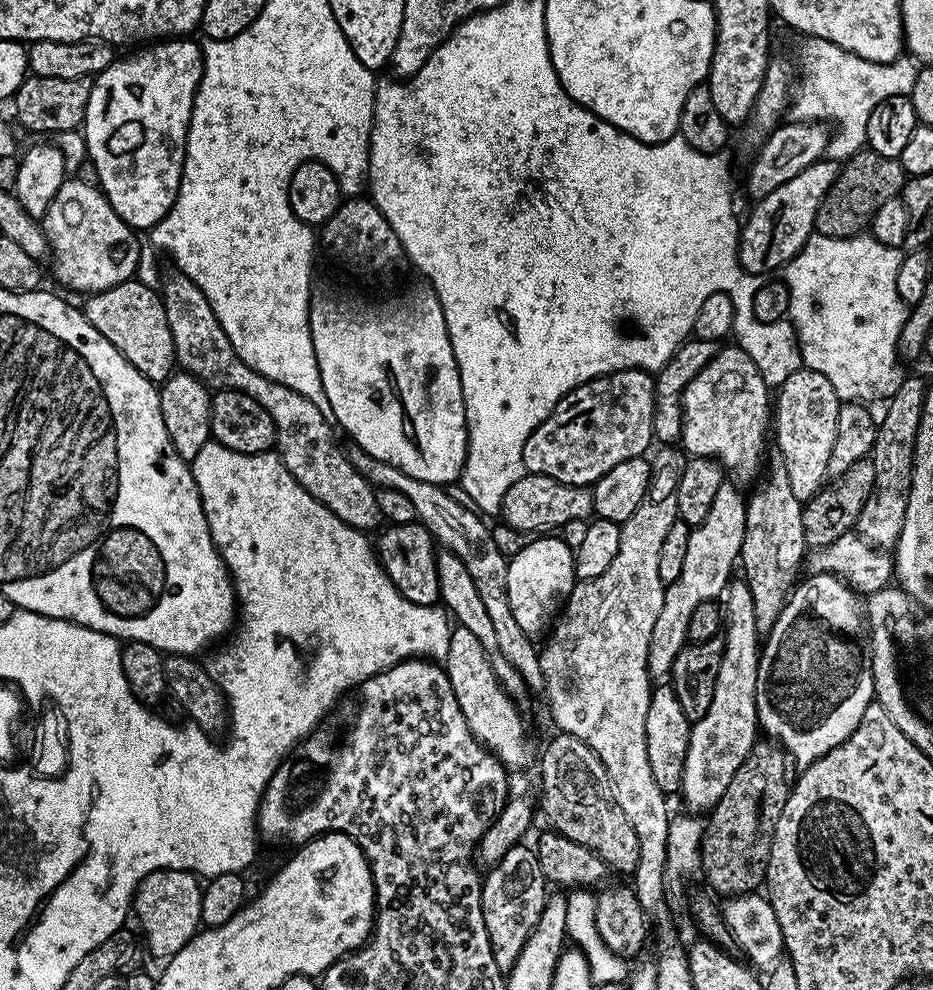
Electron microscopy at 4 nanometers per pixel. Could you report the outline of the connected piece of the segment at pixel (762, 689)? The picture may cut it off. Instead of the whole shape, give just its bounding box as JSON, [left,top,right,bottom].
[756,572,876,770]

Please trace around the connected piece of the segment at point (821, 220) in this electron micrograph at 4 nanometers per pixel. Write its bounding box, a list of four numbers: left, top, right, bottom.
[815,150,906,238]

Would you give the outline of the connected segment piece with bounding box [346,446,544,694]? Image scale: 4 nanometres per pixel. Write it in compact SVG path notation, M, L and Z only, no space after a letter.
M355 446L349 447L346 455L352 461L352 465L377 489L393 488L394 490L402 490L402 494L406 494L406 498L410 498L410 502L414 502L414 510L416 511L418 520L427 526L437 545L441 549L453 552L458 558L462 558L462 566L466 566L466 571L470 574L470 578L473 579L474 587L477 588L478 595L482 598L482 603L486 605L490 622L494 626L494 638L498 638L499 651L506 658L506 662L510 662L510 666L514 666L514 670L518 670L518 674L524 679L525 685L531 691L533 688L537 694L543 693L544 679L542 678L542 666L540 665L540 654L537 645L532 645L535 644L533 637L526 635L522 630L522 626L518 626L518 621L514 619L514 610L510 610L510 598L508 597L509 557L504 556L502 550L498 550L498 546L494 546L492 530L486 523L485 517L479 511L473 510L471 512L466 505L459 504L448 493L451 491L445 490L441 485L431 484L418 478L410 478L410 474L406 474L402 470L398 470L394 466L390 466L386 462L374 458L370 454L366 454L361 448Z

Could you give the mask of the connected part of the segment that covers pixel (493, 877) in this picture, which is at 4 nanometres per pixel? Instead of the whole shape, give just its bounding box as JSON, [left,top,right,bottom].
[480,842,546,973]

